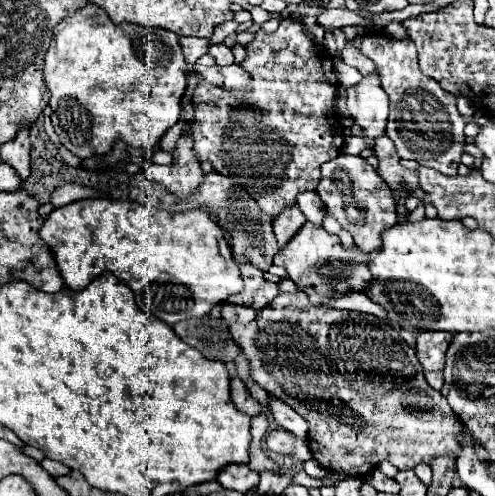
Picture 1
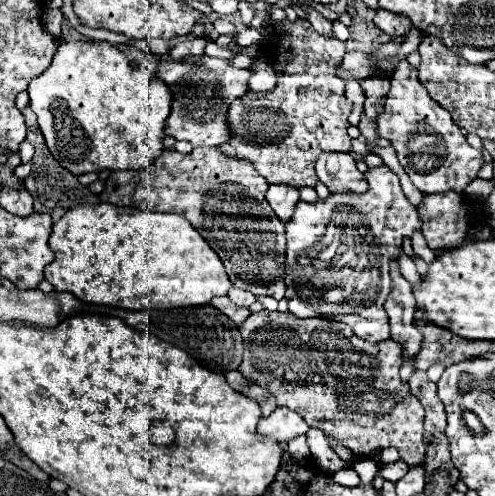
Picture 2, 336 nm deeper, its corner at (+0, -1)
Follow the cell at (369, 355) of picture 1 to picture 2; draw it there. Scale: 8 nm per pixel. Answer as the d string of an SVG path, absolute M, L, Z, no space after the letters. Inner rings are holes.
M279 311L251 313L239 331L245 343L245 355L239 371L251 383L265 387L277 399L277 405L293 409L305 419L309 427L319 427L339 445L347 447L355 457L377 457L385 447L395 447L409 467L417 467L425 461L425 413L419 399L409 391L409 385L399 377L403 363L399 343L393 343L391 339L391 347L381 347L379 343L367 343L359 339L345 323L325 317L297 319L291 313Z

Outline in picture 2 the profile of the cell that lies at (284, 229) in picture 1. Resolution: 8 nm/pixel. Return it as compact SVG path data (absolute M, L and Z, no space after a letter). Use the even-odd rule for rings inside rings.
M269 185L267 201L273 207L275 215L287 223L289 215L293 215L293 207L299 203L299 191L287 185Z

